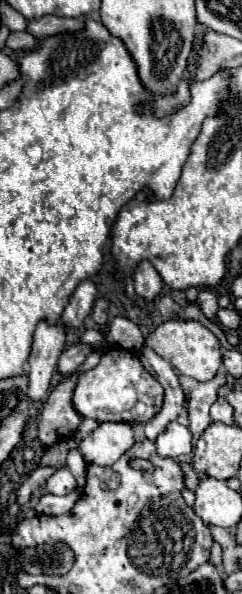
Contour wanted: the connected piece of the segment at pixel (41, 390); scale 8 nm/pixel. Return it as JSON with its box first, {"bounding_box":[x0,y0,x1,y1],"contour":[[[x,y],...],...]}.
{"bounding_box":[29,321,67,401],"contour":[[[41,321],[33,335],[33,351],[29,357],[29,397],[39,401],[47,395],[51,387],[51,379],[57,371],[59,355],[65,349],[65,335],[67,327],[63,323],[49,325]]]}

